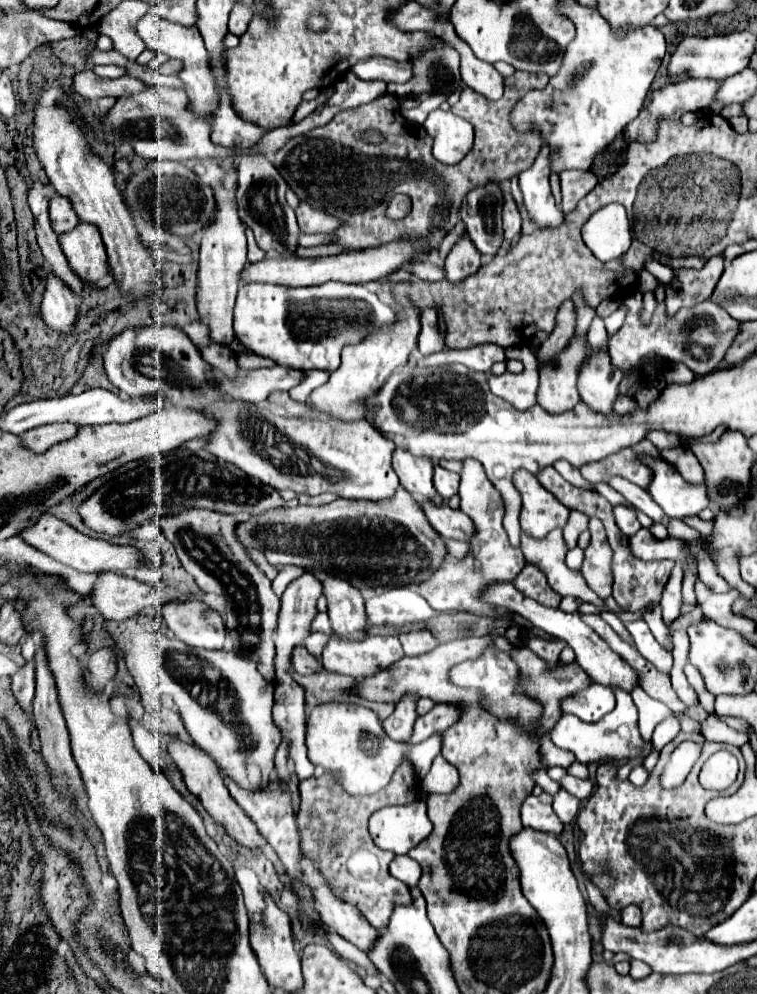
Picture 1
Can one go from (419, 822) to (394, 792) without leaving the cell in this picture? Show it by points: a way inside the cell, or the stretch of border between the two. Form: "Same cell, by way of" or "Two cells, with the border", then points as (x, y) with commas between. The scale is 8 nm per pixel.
Two cells, with the border (396, 856), (392, 851), (379, 849), (375, 845), (374, 839), (368, 830), (369, 819), (376, 810), (388, 806), (412, 803), (418, 799), (421, 793)

